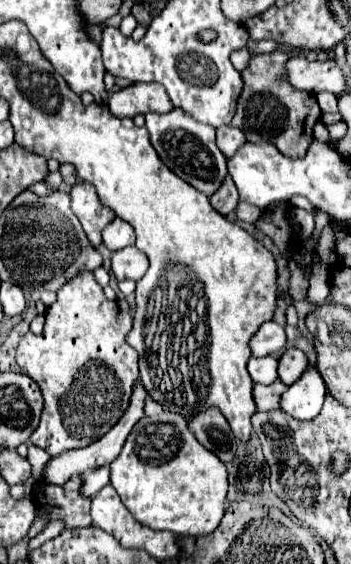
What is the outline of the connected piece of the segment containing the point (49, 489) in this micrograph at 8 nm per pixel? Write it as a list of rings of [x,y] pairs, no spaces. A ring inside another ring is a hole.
[[[72,477],[66,485],[60,485],[60,487],[54,487],[54,485],[38,485],[38,491],[36,491],[36,501],[38,503],[50,503],[54,507],[60,507],[60,509],[54,509],[46,519],[42,521],[34,521],[32,529],[30,529],[30,537],[36,537],[42,527],[52,521],[52,519],[64,519],[66,521],[66,527],[90,527],[92,525],[92,519],[90,519],[90,499],[84,499],[80,495],[80,485],[82,485],[82,479],[80,477]]]

